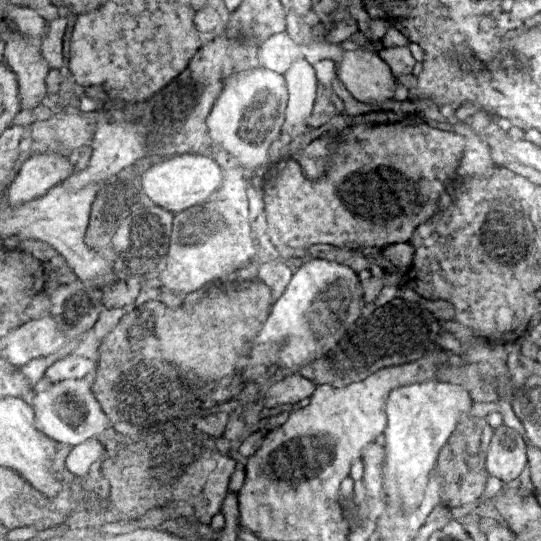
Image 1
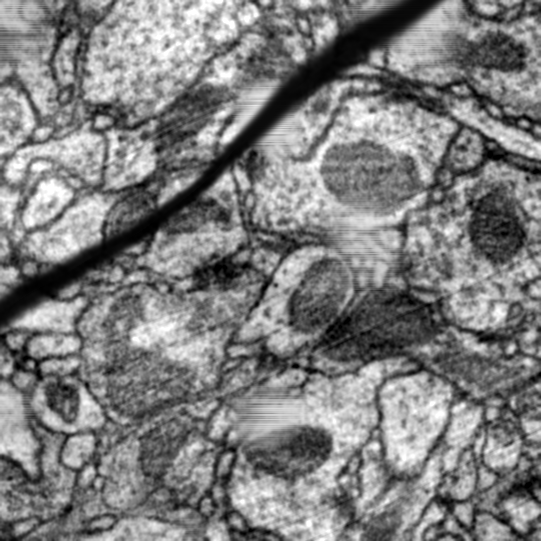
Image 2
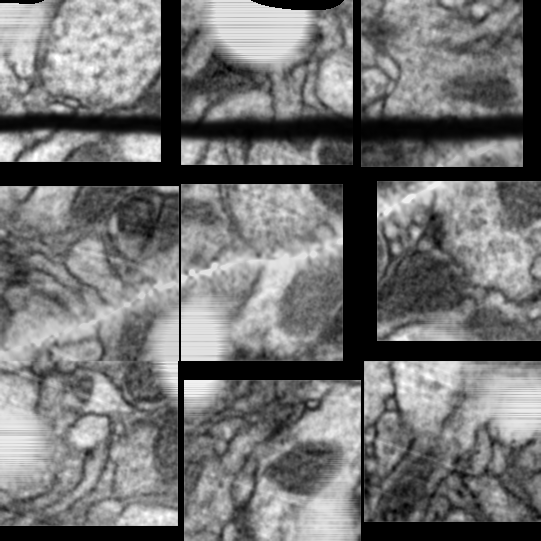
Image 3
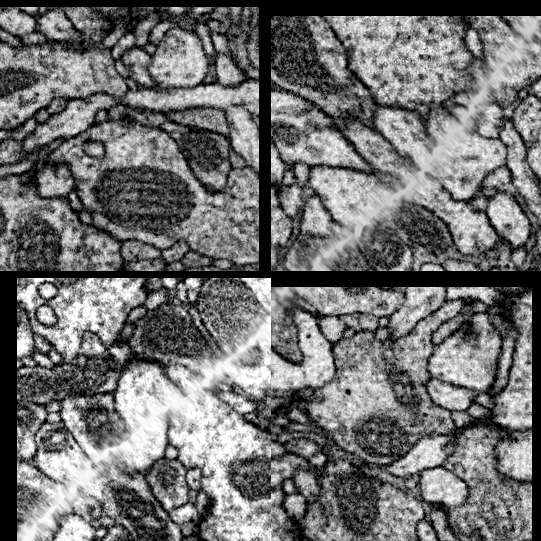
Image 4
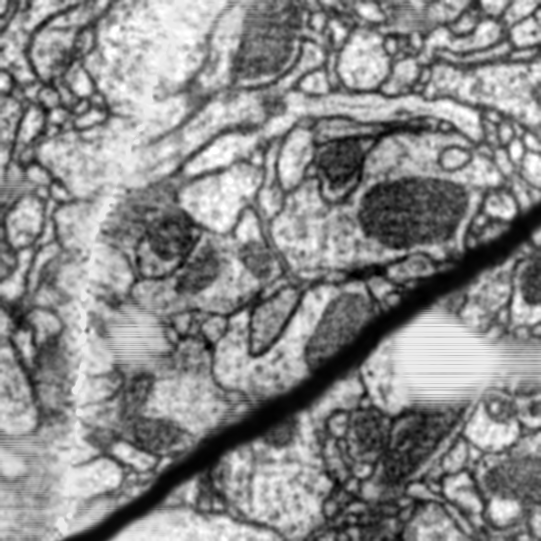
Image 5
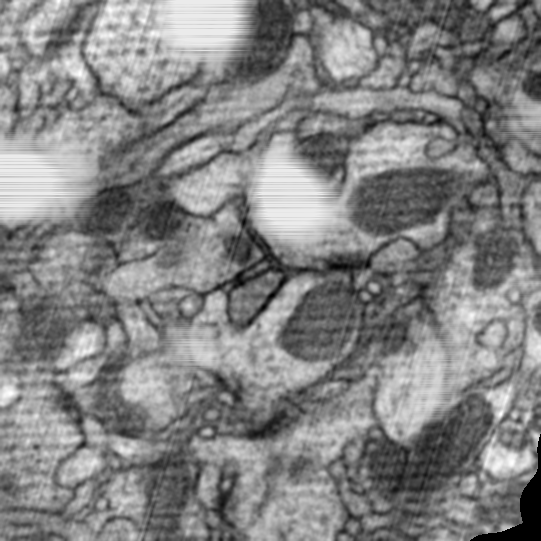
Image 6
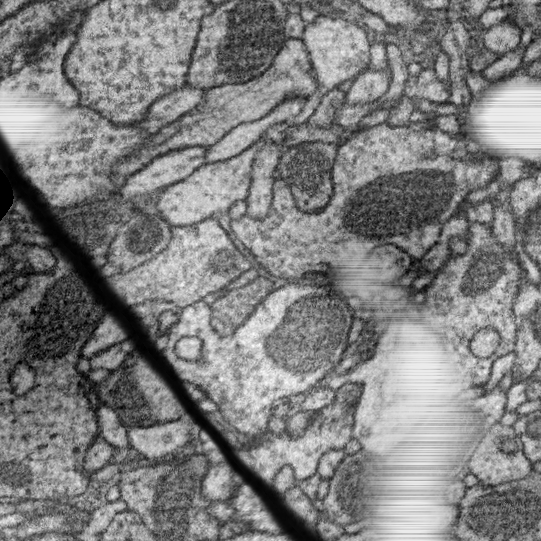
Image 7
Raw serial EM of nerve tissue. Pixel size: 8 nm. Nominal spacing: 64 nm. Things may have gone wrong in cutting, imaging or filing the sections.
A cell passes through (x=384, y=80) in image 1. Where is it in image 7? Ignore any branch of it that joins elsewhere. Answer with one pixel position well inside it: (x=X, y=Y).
(x=340, y=50)

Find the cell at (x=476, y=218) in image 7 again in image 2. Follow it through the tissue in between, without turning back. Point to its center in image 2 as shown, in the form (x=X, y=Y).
(x=469, y=151)

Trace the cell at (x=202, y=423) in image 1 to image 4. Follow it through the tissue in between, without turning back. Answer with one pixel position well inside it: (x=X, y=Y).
(x=306, y=448)

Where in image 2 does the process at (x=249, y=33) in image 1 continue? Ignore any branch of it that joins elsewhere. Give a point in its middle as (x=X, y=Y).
(x=281, y=23)

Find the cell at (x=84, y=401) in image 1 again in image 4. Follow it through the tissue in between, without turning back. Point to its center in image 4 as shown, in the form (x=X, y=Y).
(x=430, y=452)

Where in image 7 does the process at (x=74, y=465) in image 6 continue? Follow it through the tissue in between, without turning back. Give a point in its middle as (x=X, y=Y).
(x=98, y=455)

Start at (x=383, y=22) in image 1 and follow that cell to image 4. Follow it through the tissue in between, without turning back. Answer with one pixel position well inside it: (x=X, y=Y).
(x=157, y=33)

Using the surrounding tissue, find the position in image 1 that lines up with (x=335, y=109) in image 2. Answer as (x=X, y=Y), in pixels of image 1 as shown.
(x=356, y=140)

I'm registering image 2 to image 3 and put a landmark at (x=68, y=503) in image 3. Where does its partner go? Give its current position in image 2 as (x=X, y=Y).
(x=58, y=523)

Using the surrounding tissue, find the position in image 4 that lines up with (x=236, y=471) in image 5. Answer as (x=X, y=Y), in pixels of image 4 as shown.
(x=275, y=526)

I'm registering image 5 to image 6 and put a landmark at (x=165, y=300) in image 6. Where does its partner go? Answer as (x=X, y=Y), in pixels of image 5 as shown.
(x=188, y=322)

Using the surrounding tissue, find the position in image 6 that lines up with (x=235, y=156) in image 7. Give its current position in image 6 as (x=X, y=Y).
(x=249, y=146)

